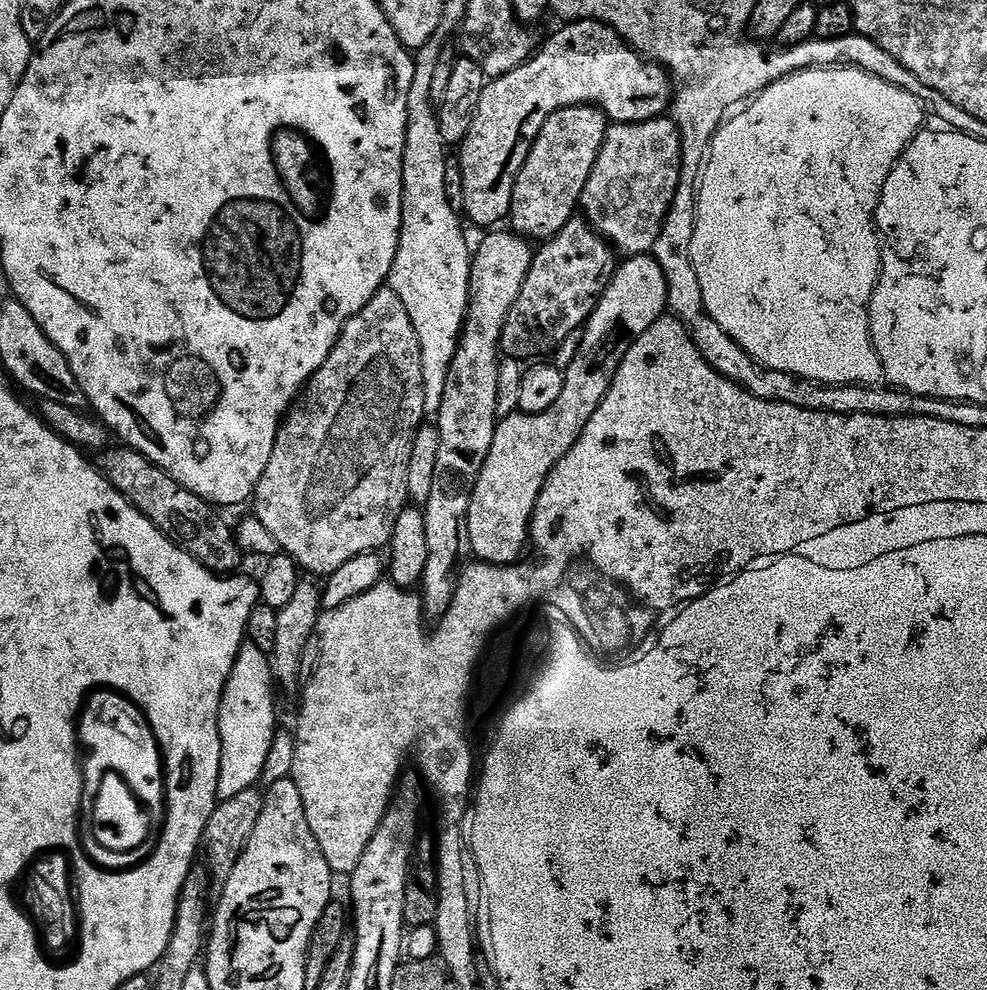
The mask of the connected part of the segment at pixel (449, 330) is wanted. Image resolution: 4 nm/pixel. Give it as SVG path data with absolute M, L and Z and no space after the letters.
M433 42L414 56L416 80L412 84L412 99L408 102L400 245L387 282L387 287L392 288L398 298L402 298L402 306L406 306L410 322L414 322L414 334L418 334L418 346L422 354L424 415L428 418L439 417L442 394L446 394L446 378L460 345L464 320L468 317L474 255L464 237L461 217L458 212L456 217L452 200L448 197L448 156L444 153L446 145L437 109L428 93L440 49L441 45Z

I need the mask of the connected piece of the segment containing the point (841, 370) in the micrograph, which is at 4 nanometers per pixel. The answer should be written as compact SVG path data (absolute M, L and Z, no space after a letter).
M851 66L815 68L790 73L776 79L764 91L759 102L747 105L737 116L729 116L708 148L706 163L698 181L696 202L696 225L692 239L692 265L702 290L702 302L708 316L722 326L722 330L746 354L750 354L757 365L769 372L785 372L800 376L818 384L859 384L876 386L884 380L882 362L872 345L868 332L868 304L880 277L882 259L882 237L876 226L876 207L880 192L886 186L886 178L894 170L898 158L910 146L910 142L925 127L926 109L914 94L878 78L872 72Z

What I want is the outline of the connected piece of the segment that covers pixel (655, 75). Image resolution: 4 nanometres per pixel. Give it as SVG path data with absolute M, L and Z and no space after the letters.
M574 20L563 26L565 28L558 29L545 44L543 41L522 66L505 76L489 79L482 102L478 102L478 114L474 114L474 126L470 126L470 134L466 134L463 144L459 145L460 180L464 183L463 215L468 215L483 230L495 229L509 219L514 182L530 154L534 138L538 138L550 114L570 106L590 104L599 106L612 124L641 124L663 117L669 111L674 85L667 68L649 62L635 52L616 29L599 20Z

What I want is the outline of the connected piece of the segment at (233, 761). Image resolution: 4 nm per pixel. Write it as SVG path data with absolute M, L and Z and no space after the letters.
M246 642L241 646L240 653L236 656L232 673L220 699L220 717L218 718L218 730L222 742L222 762L218 774L218 797L220 800L234 798L235 795L242 794L242 790L255 788L261 783L266 758L269 757L271 744L275 742L278 731L276 696L272 693L272 686L274 688L273 661L270 659L269 653L254 643Z

